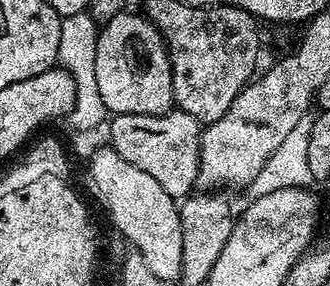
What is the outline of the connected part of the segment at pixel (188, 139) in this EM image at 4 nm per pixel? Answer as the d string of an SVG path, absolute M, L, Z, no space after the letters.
M172 109L168 114L138 116L117 114L107 123L107 141L122 160L134 164L141 172L148 173L153 180L162 184L169 196L183 200L197 189L196 177L200 171L201 123L186 112Z

